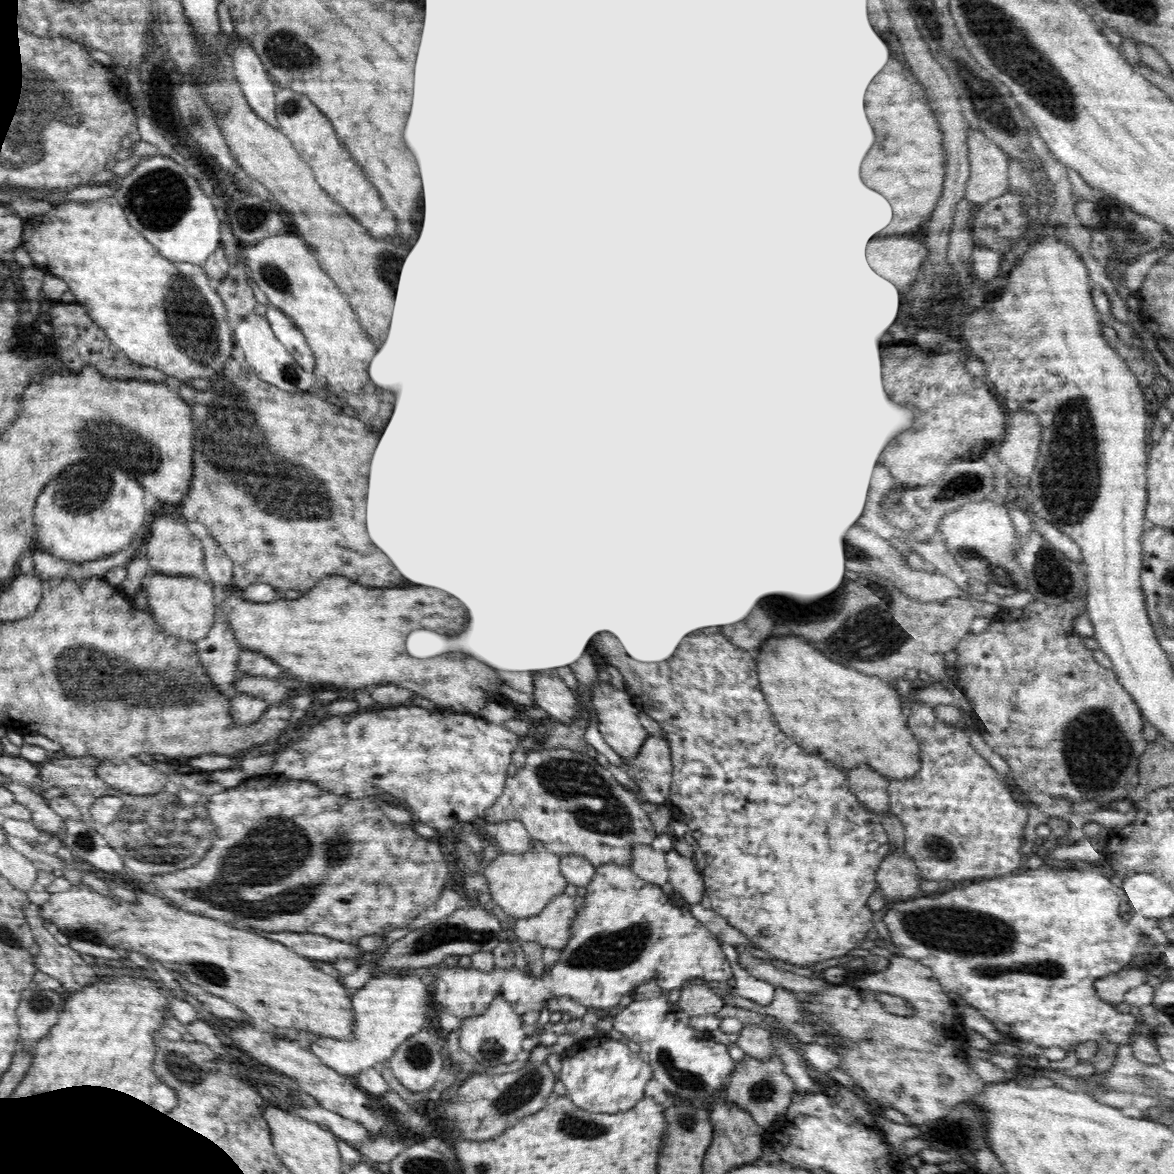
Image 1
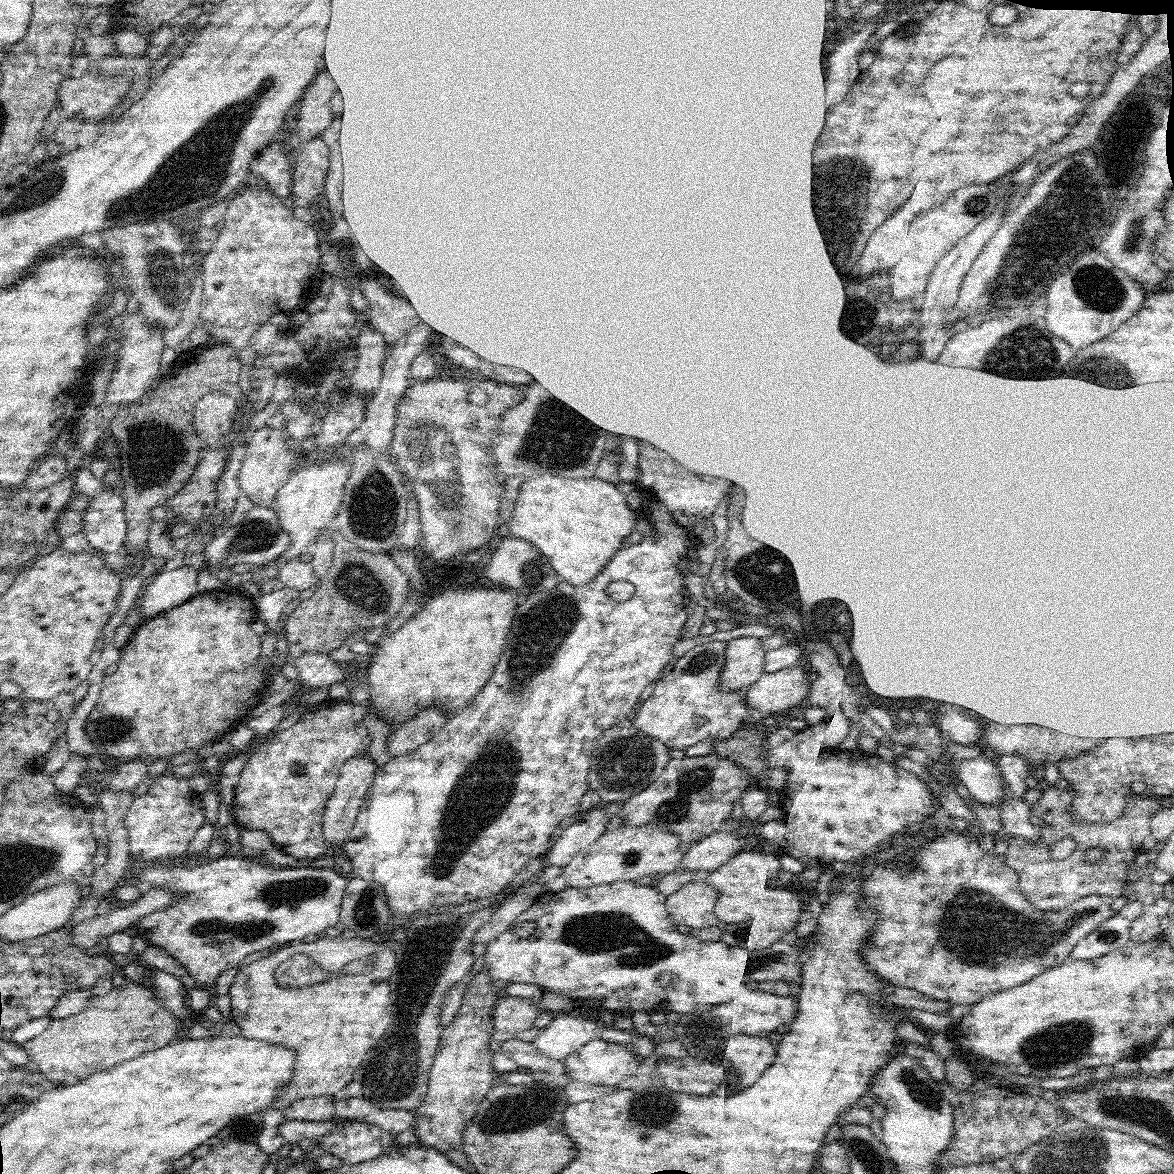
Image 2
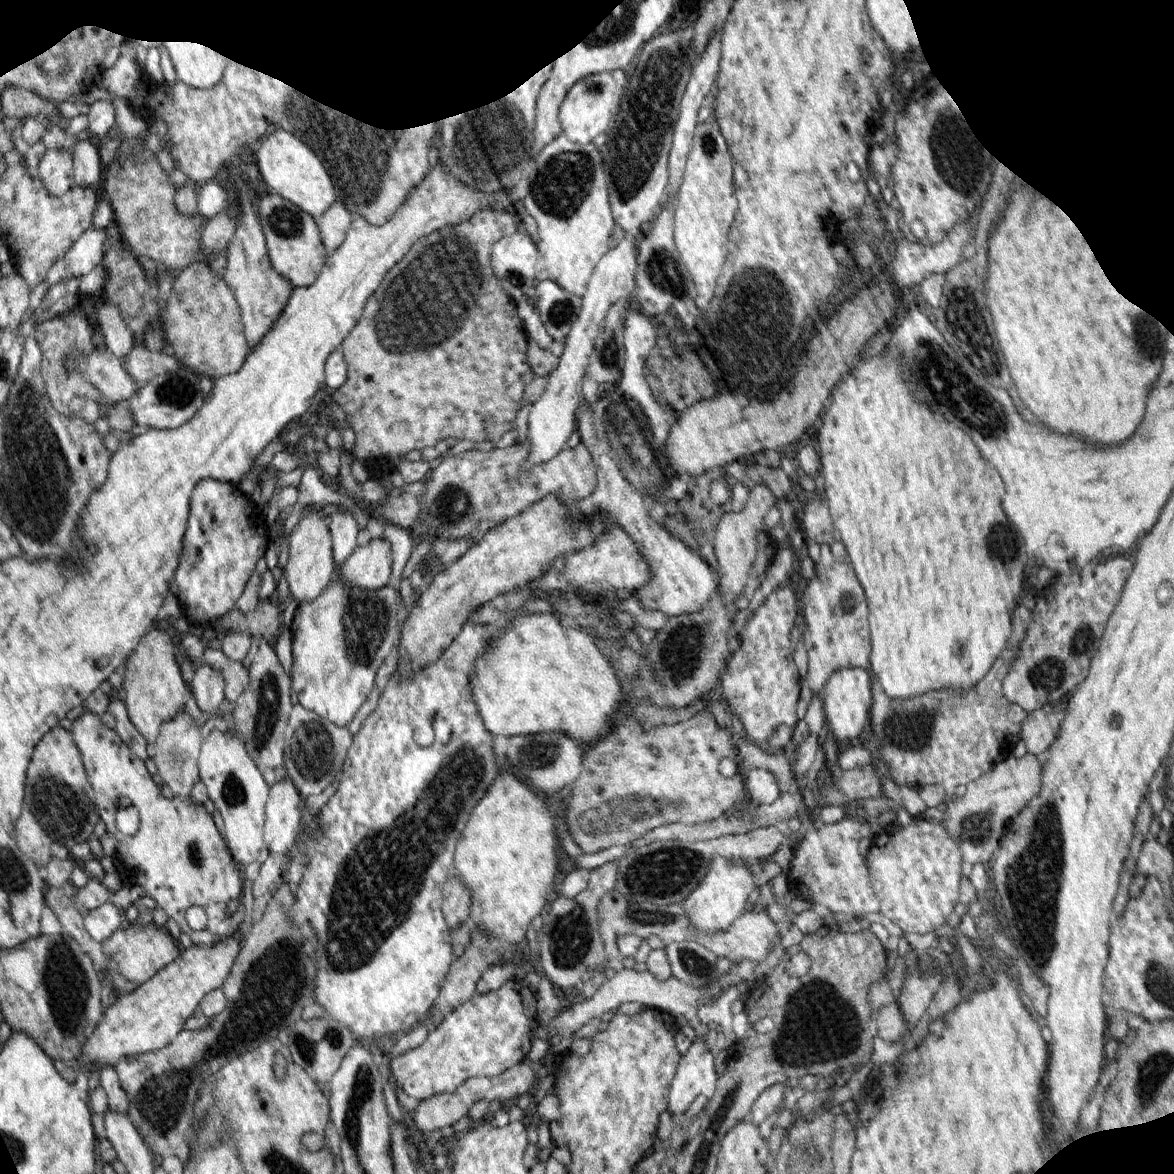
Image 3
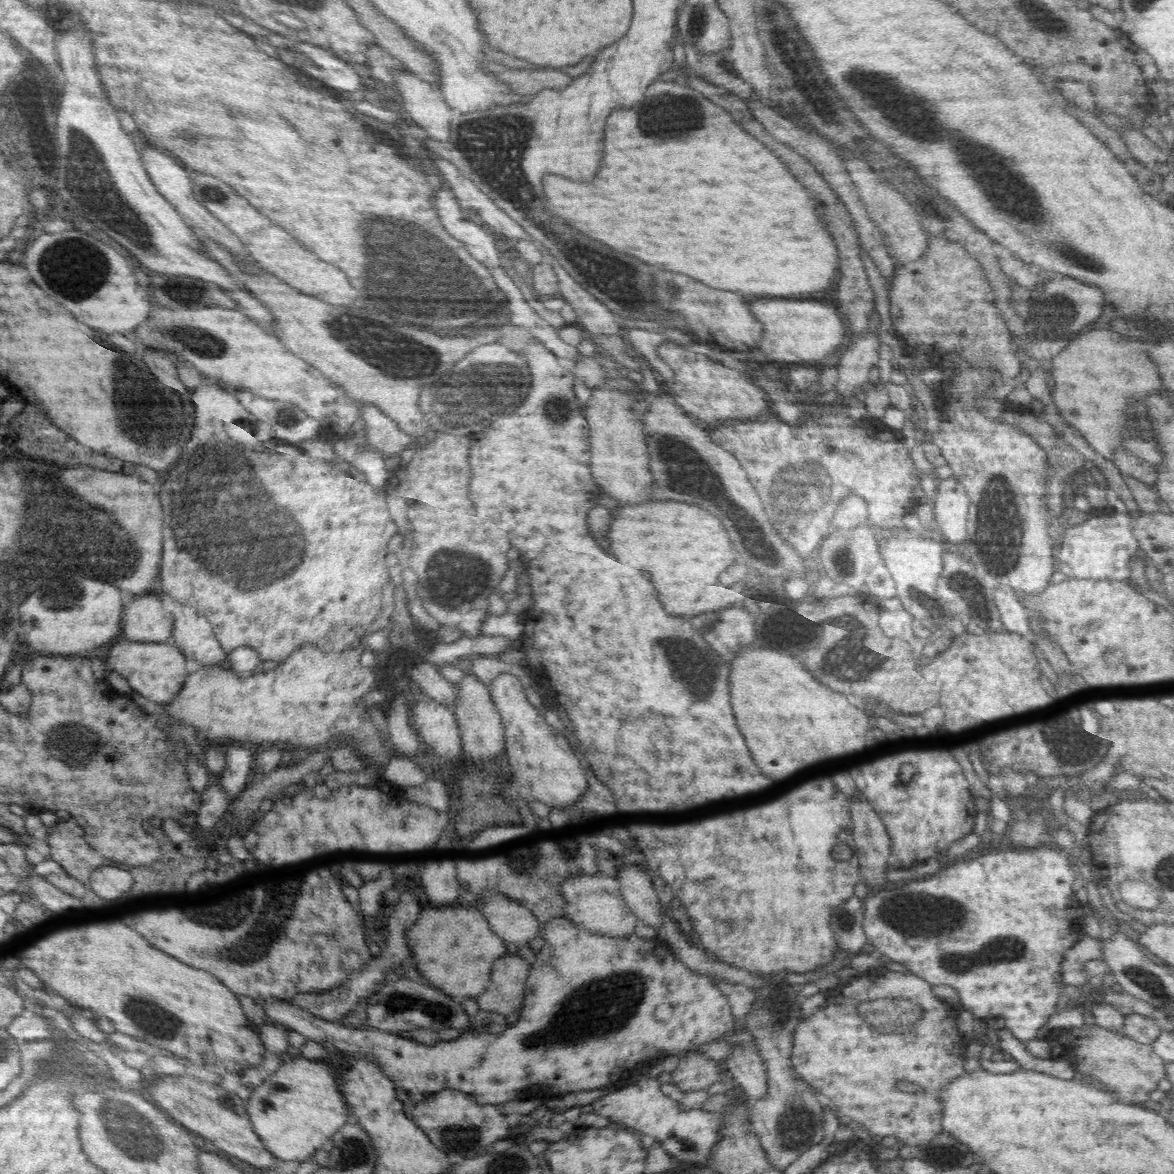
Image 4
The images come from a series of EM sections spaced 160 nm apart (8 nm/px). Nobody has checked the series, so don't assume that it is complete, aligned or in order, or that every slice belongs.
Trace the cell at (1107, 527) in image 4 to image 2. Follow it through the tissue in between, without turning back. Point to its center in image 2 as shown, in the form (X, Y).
(103, 525)

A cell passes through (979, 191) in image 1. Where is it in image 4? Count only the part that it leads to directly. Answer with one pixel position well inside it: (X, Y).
(896, 219)

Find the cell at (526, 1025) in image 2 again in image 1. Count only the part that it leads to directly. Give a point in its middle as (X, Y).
(697, 1001)

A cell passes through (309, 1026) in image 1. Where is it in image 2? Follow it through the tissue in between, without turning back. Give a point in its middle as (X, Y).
(1085, 1014)

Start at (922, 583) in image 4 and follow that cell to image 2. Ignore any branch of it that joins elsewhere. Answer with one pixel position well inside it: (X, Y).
(307, 503)

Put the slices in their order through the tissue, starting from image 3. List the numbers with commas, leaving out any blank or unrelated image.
3, 2, 4, 1

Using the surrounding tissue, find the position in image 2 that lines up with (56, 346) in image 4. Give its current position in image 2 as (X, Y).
(1164, 361)

